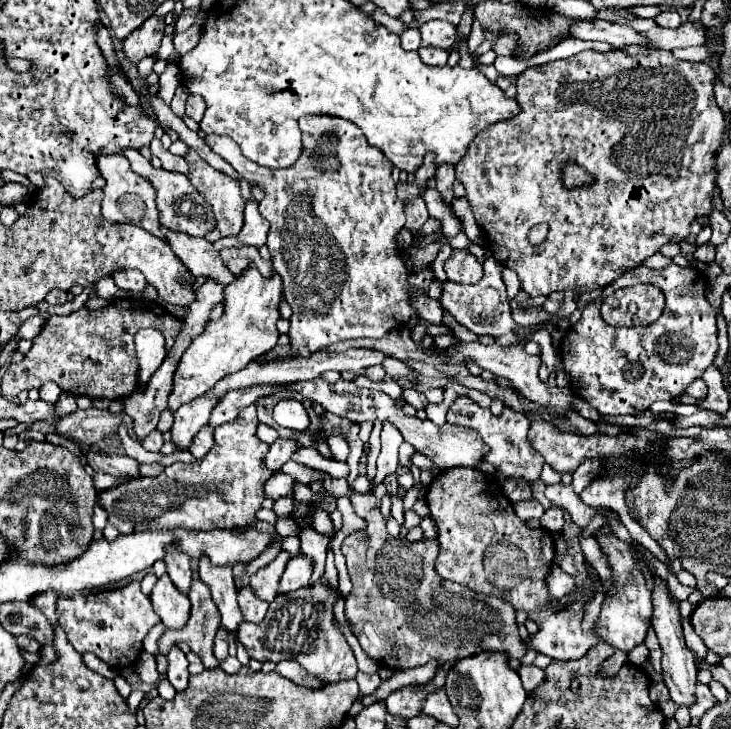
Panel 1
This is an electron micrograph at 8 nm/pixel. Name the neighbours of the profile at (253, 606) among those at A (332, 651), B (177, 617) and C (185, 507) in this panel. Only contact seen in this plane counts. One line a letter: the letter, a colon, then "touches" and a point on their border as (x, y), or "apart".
A: touches (262, 620)
B: apart
C: apart

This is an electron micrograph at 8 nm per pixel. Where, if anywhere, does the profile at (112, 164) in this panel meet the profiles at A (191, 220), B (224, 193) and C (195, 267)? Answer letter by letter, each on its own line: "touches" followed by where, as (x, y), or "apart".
A: touches (150, 183)
B: apart
C: touches (163, 233)

